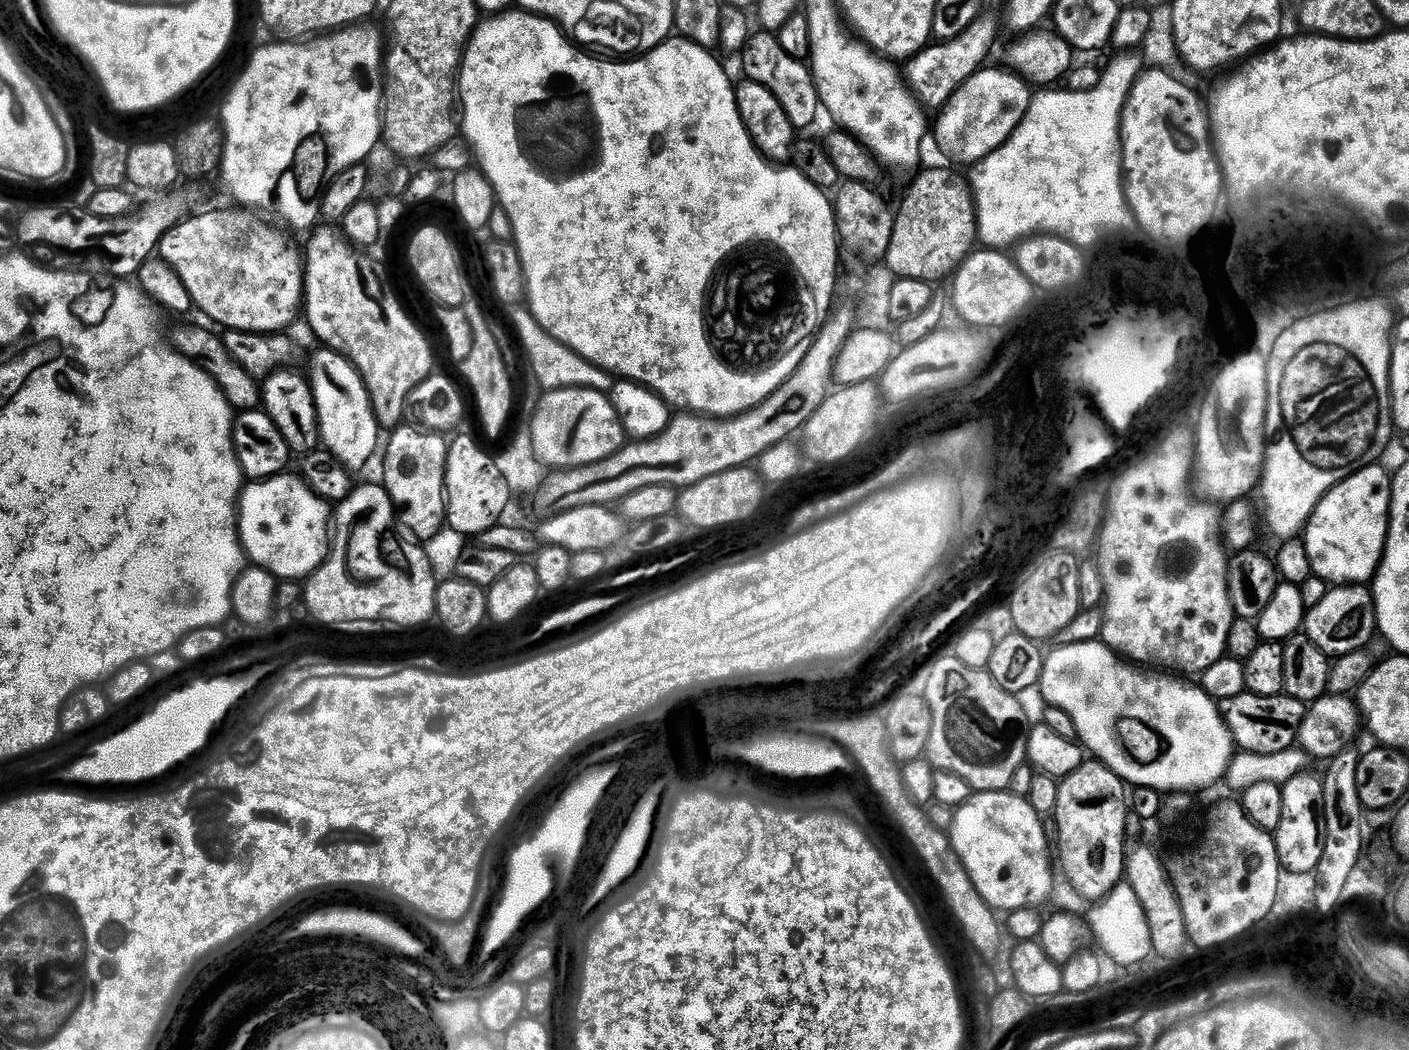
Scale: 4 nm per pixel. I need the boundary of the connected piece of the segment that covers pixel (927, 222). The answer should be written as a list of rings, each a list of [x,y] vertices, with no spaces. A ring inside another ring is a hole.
[[[948,168],[926,169],[909,186],[895,213],[894,238],[890,238],[886,268],[901,280],[937,282],[943,276],[951,277],[977,243],[974,193],[965,177],[963,180]]]

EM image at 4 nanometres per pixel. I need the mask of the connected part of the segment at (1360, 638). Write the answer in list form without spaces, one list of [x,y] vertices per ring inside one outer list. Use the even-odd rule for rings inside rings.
[[[1342,584],[1329,587],[1329,592],[1307,609],[1304,617],[1303,635],[1322,649],[1329,658],[1345,656],[1361,651],[1372,640],[1372,632],[1377,631],[1376,602],[1371,587],[1364,584]]]

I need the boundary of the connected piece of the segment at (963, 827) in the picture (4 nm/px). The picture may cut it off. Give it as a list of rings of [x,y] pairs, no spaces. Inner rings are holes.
[[[1010,790],[1003,792],[976,792],[972,799],[961,804],[959,808],[955,809],[952,820],[952,828],[950,827],[950,839],[952,846],[956,853],[959,854],[960,860],[964,864],[964,869],[970,874],[970,878],[974,882],[974,886],[978,890],[978,894],[982,894],[982,898],[994,910],[999,910],[1001,913],[1007,914],[1018,910],[1019,908],[1035,908],[1039,909],[1040,904],[1044,904],[1052,896],[1052,864],[1048,861],[1048,836],[1044,833],[1045,821],[1042,819],[1034,809],[1028,805],[1027,799],[1023,796],[1016,796]]]

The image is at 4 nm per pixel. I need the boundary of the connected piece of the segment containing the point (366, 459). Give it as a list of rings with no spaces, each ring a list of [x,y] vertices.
[[[321,347],[319,351],[312,356],[310,383],[323,447],[345,468],[364,468],[371,462],[376,447],[378,452],[382,444],[382,429],[376,420],[376,412],[372,409],[372,395],[368,393],[368,387],[364,385],[360,371],[341,352],[333,352],[325,347]]]

